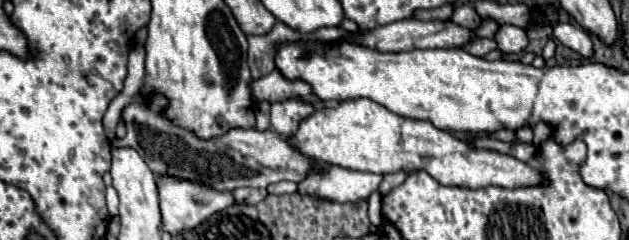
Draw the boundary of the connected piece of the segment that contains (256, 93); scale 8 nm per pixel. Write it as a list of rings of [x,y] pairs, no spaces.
[[[277,69],[271,75],[251,79],[249,85],[251,85],[251,97],[255,101],[273,103],[273,101],[285,101],[285,99],[291,99],[291,97],[299,97],[299,99],[303,99],[307,103],[315,101],[315,97],[313,97],[307,83],[283,79]]]

